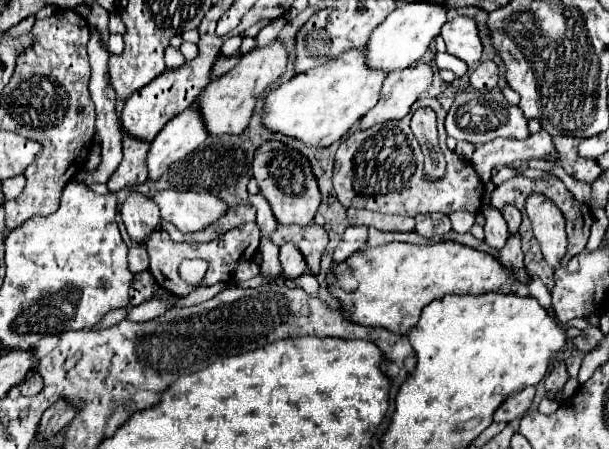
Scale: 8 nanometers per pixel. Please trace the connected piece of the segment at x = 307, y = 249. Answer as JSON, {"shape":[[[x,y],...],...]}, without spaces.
{"shape":[[[317,224],[279,228],[277,246],[285,244],[285,242],[293,242],[295,246],[299,246],[301,254],[305,256],[307,266],[309,266],[315,274],[319,272],[321,252],[323,252],[325,246],[327,246],[327,232],[325,232],[325,228],[321,228],[321,226],[317,226]]]}

